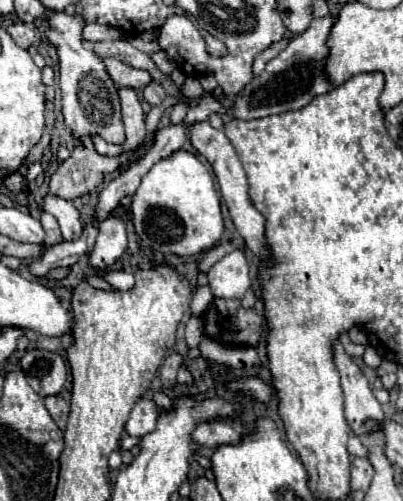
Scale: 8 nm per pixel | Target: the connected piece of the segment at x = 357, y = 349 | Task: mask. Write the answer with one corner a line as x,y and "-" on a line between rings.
347,333
340,336
340,341
346,352
352,357
362,357
367,348
367,345
352,343

